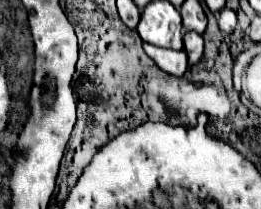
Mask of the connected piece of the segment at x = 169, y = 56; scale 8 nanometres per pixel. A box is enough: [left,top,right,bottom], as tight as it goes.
[143,43,187,77]

